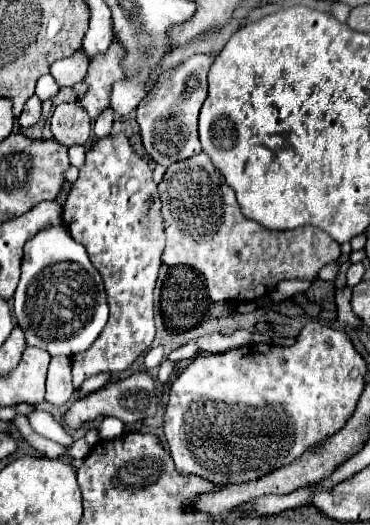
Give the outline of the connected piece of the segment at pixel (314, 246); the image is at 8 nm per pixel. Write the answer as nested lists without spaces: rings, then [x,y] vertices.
[[[199,153],[191,159],[177,161],[167,167],[163,181],[159,183],[161,211],[165,217],[167,247],[161,261],[169,267],[187,265],[201,271],[211,301],[255,301],[275,291],[279,281],[285,279],[317,279],[317,271],[339,259],[339,243],[333,241],[325,231],[305,225],[291,231],[269,231],[263,225],[243,217],[235,191],[225,183],[221,173],[213,167],[207,153]]]

